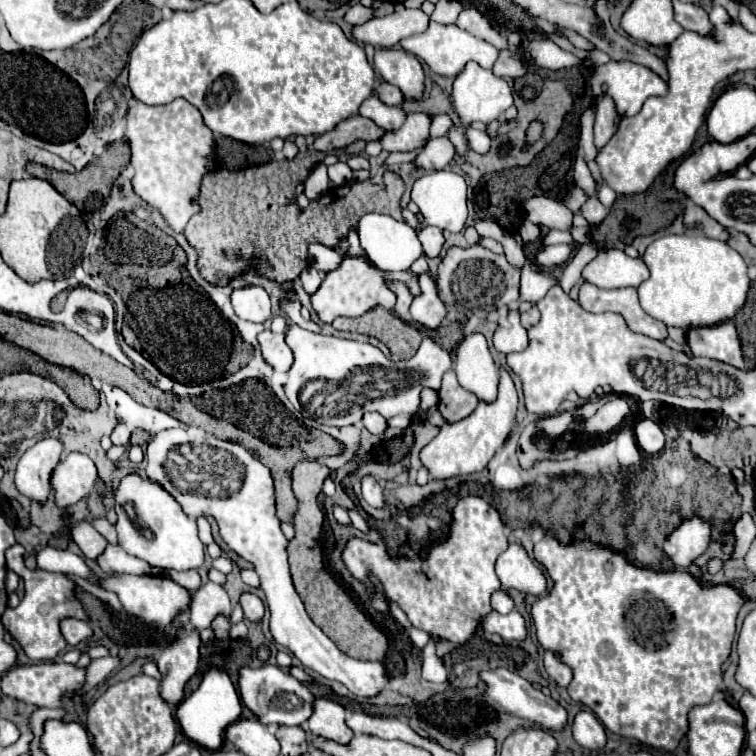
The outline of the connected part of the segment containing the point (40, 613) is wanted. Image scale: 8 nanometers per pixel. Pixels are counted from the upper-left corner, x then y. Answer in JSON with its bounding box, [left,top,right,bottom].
[3,569,87,661]

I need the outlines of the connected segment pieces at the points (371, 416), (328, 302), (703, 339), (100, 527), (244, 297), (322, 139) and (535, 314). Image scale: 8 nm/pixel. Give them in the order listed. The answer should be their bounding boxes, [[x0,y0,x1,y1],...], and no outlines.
[[361,411,387,433],[309,237,421,323],[687,319,745,369],[93,517,117,541],[231,285,271,323],[313,115,383,151],[521,305,541,329]]

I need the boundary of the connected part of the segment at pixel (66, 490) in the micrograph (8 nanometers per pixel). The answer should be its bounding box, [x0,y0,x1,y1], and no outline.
[51,453,95,511]

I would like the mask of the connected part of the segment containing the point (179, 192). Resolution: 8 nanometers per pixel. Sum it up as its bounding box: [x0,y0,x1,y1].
[125,99,215,231]

